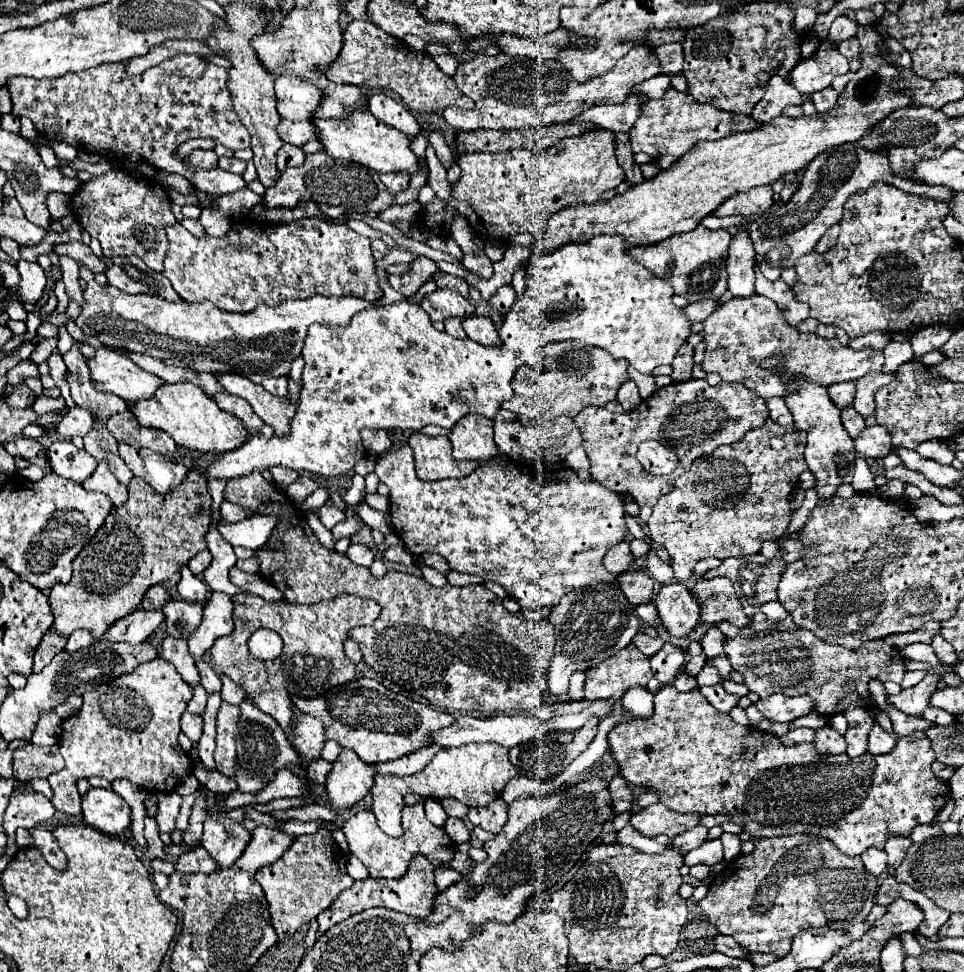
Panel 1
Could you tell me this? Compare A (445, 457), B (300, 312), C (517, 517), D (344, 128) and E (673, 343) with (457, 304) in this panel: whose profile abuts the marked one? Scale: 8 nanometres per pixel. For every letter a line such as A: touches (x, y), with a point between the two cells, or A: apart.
A: apart
B: apart
C: apart
D: apart
E: touches (426, 312)

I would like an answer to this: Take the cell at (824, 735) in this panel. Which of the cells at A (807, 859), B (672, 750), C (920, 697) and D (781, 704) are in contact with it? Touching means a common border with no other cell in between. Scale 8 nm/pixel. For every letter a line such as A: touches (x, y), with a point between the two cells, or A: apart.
A: apart
B: touches (826, 754)
C: apart
D: apart

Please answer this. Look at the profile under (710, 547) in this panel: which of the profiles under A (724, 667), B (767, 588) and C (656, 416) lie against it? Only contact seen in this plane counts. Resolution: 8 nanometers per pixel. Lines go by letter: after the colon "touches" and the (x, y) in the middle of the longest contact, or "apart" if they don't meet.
A: apart
B: touches (740, 556)
C: touches (726, 443)

